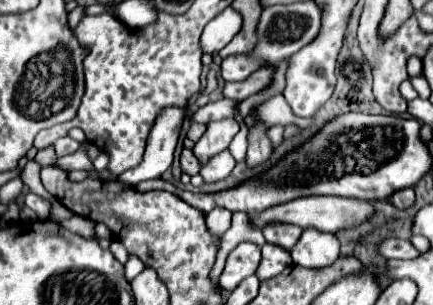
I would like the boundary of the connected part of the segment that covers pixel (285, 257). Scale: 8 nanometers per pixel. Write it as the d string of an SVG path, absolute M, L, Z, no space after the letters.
M265 244L263 248L263 258L261 258L261 264L255 272L255 276L265 282L269 278L275 278L277 274L281 274L281 270L285 270L287 266L291 266L291 254L275 244Z

